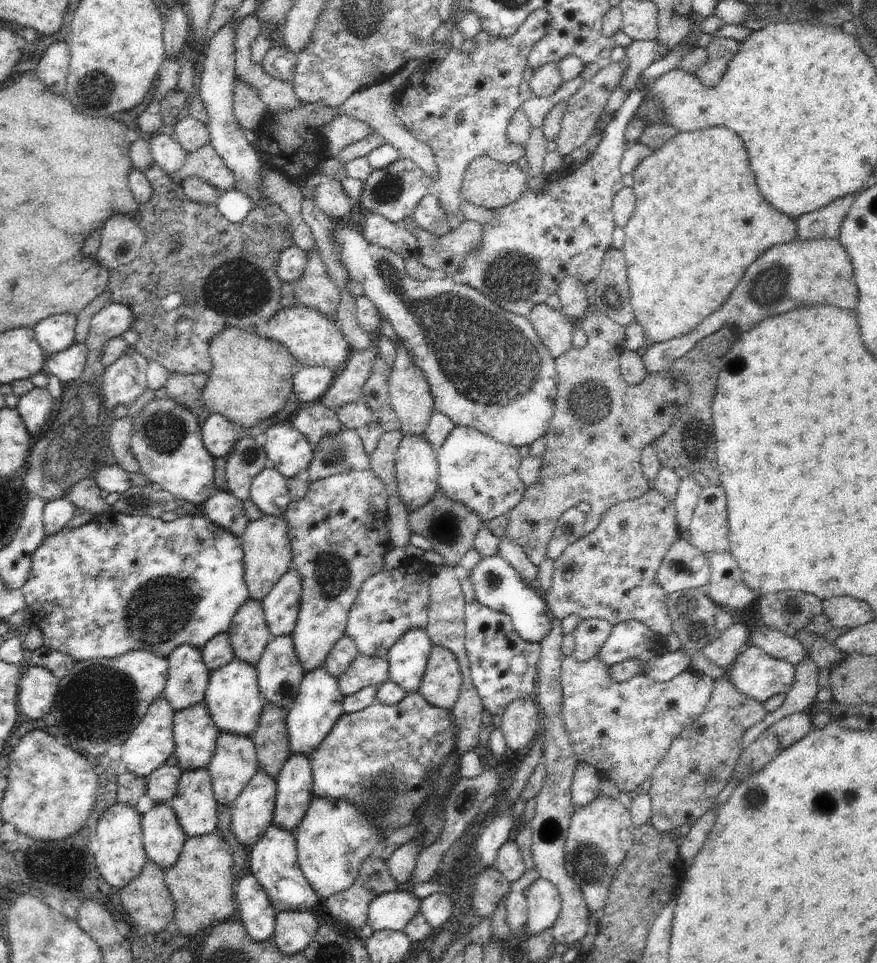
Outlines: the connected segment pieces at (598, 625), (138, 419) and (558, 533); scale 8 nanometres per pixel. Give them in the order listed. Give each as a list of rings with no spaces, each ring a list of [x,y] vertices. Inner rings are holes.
[[[602,618],[581,619],[573,630],[575,647],[572,655],[580,662],[593,659],[606,642],[613,625]]]
[[[155,397],[132,418],[132,426],[134,432],[130,440],[130,450],[140,464],[139,472],[146,476],[148,482],[156,483],[175,497],[193,502],[195,505],[204,504],[213,495],[217,490],[214,485],[214,457],[204,446],[201,427],[192,409],[176,404],[172,398]]]
[[[572,507],[566,510],[556,522],[554,534],[547,546],[547,558],[555,561],[564,552],[564,549],[574,544],[584,535],[586,513]]]

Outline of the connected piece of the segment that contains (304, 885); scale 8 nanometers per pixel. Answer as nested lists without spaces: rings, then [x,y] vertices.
[[[270,826],[249,852],[250,872],[264,888],[277,912],[306,912],[320,904],[320,898],[298,866],[295,833],[278,826]]]

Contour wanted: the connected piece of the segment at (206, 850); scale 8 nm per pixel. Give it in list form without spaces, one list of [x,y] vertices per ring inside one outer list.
[[[219,831],[206,836],[187,837],[180,858],[174,866],[164,870],[164,882],[174,899],[173,931],[177,938],[196,936],[208,932],[214,922],[224,922],[234,914],[237,907],[232,874],[234,866],[232,848]]]

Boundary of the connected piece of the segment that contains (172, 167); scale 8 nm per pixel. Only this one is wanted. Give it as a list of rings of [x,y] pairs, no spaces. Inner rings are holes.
[[[158,134],[149,140],[153,162],[163,170],[167,176],[178,172],[184,166],[184,156],[187,152],[176,142],[172,136]]]

